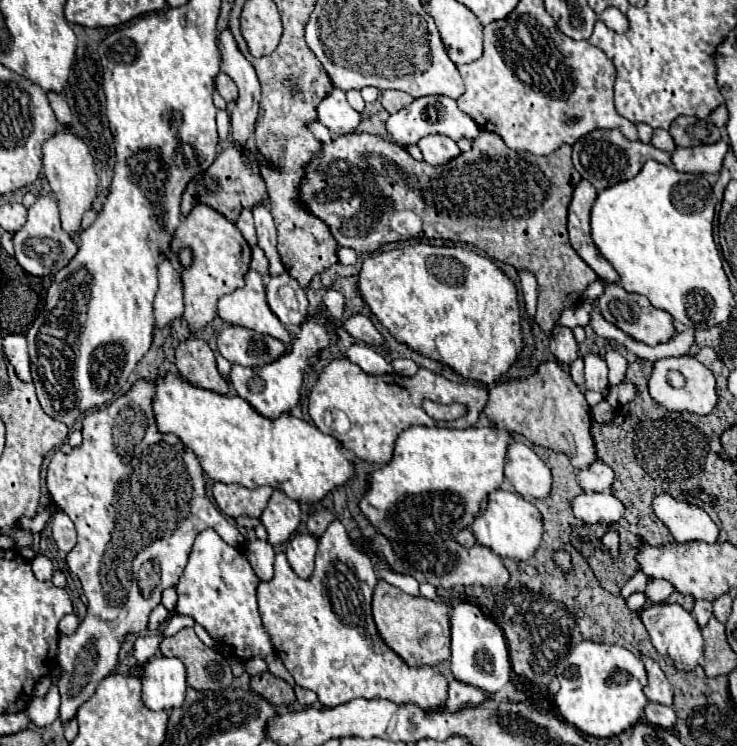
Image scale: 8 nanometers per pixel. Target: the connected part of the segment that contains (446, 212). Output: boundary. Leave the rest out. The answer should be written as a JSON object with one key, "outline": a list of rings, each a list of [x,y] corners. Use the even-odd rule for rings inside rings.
{"outline":[[[482,130],[478,134],[478,138],[472,142],[472,150],[470,152],[462,152],[460,156],[456,156],[454,160],[446,162],[446,164],[440,164],[440,166],[432,166],[432,164],[426,164],[424,160],[414,160],[402,146],[394,144],[392,140],[388,138],[382,138],[382,136],[376,136],[376,134],[346,134],[346,136],[338,136],[334,138],[330,144],[322,144],[322,156],[314,158],[308,166],[306,166],[306,178],[300,186],[300,200],[308,206],[308,210],[312,214],[316,214],[318,218],[322,218],[330,230],[332,230],[332,236],[336,238],[336,242],[340,246],[348,246],[356,252],[376,252],[380,246],[388,244],[388,242],[396,242],[398,240],[398,234],[390,230],[388,226],[388,218],[394,210],[398,208],[410,208],[414,210],[422,222],[424,222],[424,238],[440,238],[440,240],[452,240],[452,242],[466,242],[474,248],[480,248],[484,250],[488,256],[492,256],[494,260],[500,260],[504,264],[510,264],[514,266],[518,272],[522,270],[528,270],[534,274],[534,278],[538,280],[538,310],[536,310],[536,318],[534,322],[544,330],[544,332],[552,332],[554,326],[556,326],[556,320],[558,316],[562,314],[562,310],[570,308],[574,302],[578,302],[584,294],[584,290],[596,282],[596,272],[576,254],[576,250],[572,248],[570,240],[568,240],[568,230],[566,230],[566,214],[568,214],[568,206],[570,206],[570,200],[572,200],[572,192],[576,188],[576,184],[582,180],[582,176],[576,172],[576,168],[572,166],[572,160],[570,160],[570,146],[568,144],[562,144],[562,148],[556,148],[550,156],[534,156],[530,152],[514,152],[512,148],[508,148],[504,144],[504,140],[494,134],[494,132],[488,132],[488,130]]]}

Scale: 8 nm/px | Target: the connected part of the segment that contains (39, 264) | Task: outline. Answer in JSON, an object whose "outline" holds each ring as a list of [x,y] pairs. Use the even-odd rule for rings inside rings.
{"outline":[[[40,196],[28,208],[26,224],[14,234],[14,250],[18,264],[32,276],[56,274],[78,252],[78,246],[72,236],[66,236],[66,232],[62,232],[62,224],[58,220],[58,202],[54,200],[54,196]]]}

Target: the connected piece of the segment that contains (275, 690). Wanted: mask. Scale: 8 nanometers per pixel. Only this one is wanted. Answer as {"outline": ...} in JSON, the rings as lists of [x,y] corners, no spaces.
{"outline":[[[270,672],[264,674],[256,674],[250,680],[250,688],[262,696],[264,700],[270,700],[270,704],[278,706],[288,706],[294,702],[294,690],[290,688],[290,684],[282,678],[276,678]]]}

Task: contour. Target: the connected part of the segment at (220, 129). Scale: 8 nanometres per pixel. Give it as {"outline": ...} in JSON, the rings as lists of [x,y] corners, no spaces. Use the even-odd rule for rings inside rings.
{"outline":[[[218,109],[216,114],[216,124],[217,124],[217,132],[219,136],[219,141],[218,141],[219,144],[223,142],[225,138],[228,137],[229,135],[228,130],[230,130],[231,128],[230,122],[231,122],[230,117],[227,114],[227,112],[225,110]]]}

